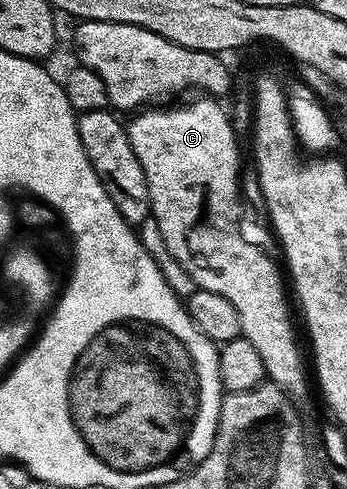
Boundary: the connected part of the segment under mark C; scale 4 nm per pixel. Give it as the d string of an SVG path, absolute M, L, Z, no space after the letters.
M214 98L196 99L200 100L192 100L189 104L180 104L177 108L172 108L173 106L153 106L147 110L140 110L129 119L133 119L132 121L127 121L126 127L130 146L134 146L134 154L146 174L146 186L150 190L150 202L152 203L150 216L156 220L158 229L161 230L162 238L166 242L166 249L181 264L183 270L186 270L186 274L193 279L197 289L222 294L222 298L226 298L226 302L230 302L234 306L234 310L238 310L238 322L243 339L248 340L250 346L254 346L254 350L258 350L258 354L262 357L262 366L267 379L271 383L277 384L289 396L299 398L299 396L307 394L308 384L304 381L304 360L300 357L300 348L296 345L296 332L292 329L291 318L288 317L288 300L284 297L284 284L280 281L280 272L276 269L275 262L258 245L251 244L240 233L240 152L236 149L236 145L238 145L236 133L233 131L229 113L227 111L224 113L224 108L220 105L223 103Z

